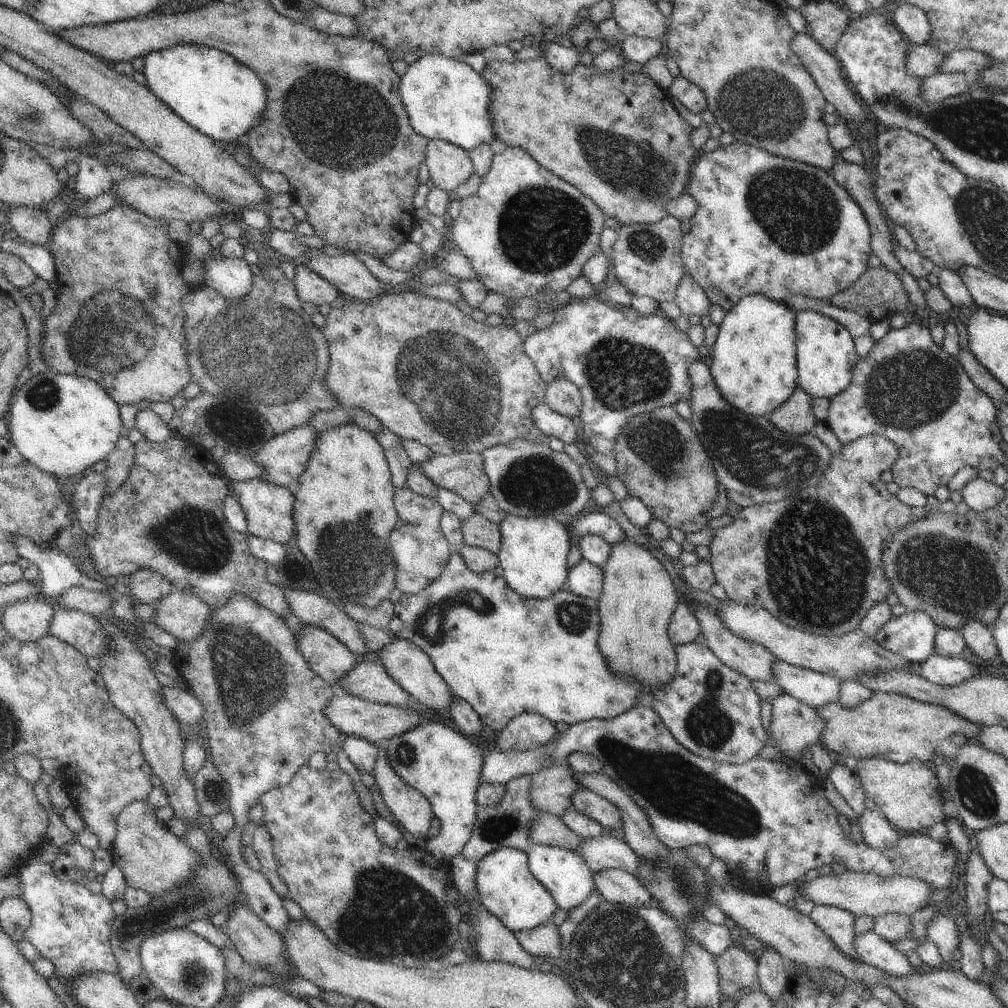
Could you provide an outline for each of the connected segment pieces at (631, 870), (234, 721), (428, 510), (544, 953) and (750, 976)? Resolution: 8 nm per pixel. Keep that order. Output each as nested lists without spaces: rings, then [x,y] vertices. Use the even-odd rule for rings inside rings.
[[[607,831],[601,836],[584,840],[576,852],[586,860],[593,873],[620,869],[636,877],[636,870],[640,866],[638,855],[630,846]]]
[[[248,602],[248,604],[240,604],[238,608],[230,608],[232,612],[234,610],[240,612],[240,620],[222,618],[220,631],[218,614],[222,614],[222,610],[219,609],[212,610],[212,616],[206,620],[205,630],[202,630],[198,638],[178,642],[178,648],[173,652],[173,665],[179,676],[185,680],[188,690],[194,698],[200,700],[204,708],[202,729],[206,733],[209,759],[230,787],[229,811],[234,815],[236,828],[221,842],[223,852],[228,854],[228,866],[240,882],[242,891],[256,916],[280,934],[288,926],[290,917],[286,908],[282,906],[281,898],[270,885],[270,881],[263,873],[252,870],[242,857],[242,832],[249,823],[248,812],[258,803],[264,792],[290,784],[294,774],[308,764],[314,754],[321,752],[328,754],[340,750],[342,734],[338,732],[338,728],[332,726],[332,722],[324,714],[328,700],[337,690],[308,666],[308,662],[298,650],[294,631],[288,627],[282,617],[272,614],[258,602]]]
[[[407,486],[395,490],[394,508],[398,513],[398,520],[388,544],[390,554],[396,560],[396,590],[403,594],[418,594],[444,572],[453,550],[441,529],[445,509],[436,499],[422,496]]]
[[[550,923],[541,924],[532,930],[513,932],[522,948],[536,960],[555,960],[563,956],[560,928]]]
[[[734,944],[717,957],[721,993],[733,1000],[740,990],[753,990],[757,987],[757,959],[756,955],[750,954],[743,946]]]

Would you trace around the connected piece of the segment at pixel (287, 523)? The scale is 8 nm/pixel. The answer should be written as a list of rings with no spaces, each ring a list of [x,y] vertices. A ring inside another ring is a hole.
[[[258,478],[244,480],[244,482],[232,482],[227,479],[230,492],[240,502],[242,510],[246,514],[248,533],[260,538],[270,539],[278,544],[287,546],[288,542],[296,535],[295,517],[292,514],[295,495],[283,486],[276,486]]]

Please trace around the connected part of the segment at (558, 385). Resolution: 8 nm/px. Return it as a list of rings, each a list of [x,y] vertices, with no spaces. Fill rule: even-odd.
[[[555,378],[547,386],[544,402],[554,412],[574,418],[580,415],[583,398],[574,382],[570,382],[566,378]]]

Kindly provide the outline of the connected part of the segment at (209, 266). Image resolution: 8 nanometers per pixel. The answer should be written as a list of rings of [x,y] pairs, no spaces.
[[[208,254],[200,261],[204,267],[204,284],[224,298],[242,298],[253,287],[252,270],[244,257],[214,259]]]

